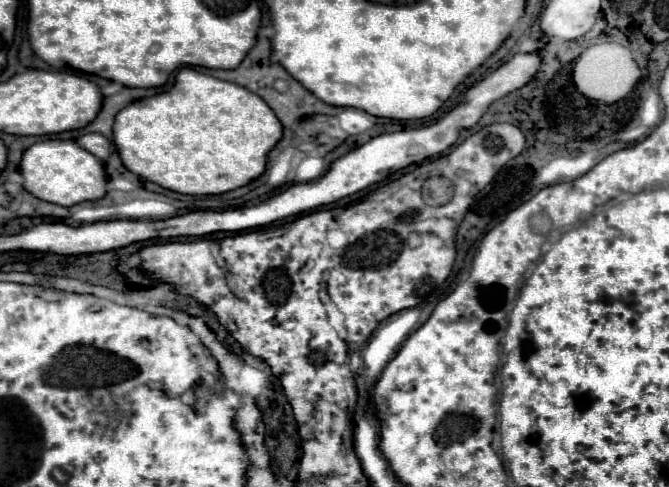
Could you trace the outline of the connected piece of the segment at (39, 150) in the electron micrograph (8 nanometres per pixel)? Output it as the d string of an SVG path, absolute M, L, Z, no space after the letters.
M44 140L36 142L24 150L20 162L20 174L24 178L24 188L52 204L74 206L84 200L98 200L106 194L106 172L102 162L96 156L90 156L72 140Z

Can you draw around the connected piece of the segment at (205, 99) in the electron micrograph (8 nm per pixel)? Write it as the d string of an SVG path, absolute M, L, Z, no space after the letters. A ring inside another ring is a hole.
M191 66L179 69L172 88L128 104L114 118L114 146L128 170L162 188L196 196L224 194L256 180L266 168L268 152L280 138L280 120L258 94Z

